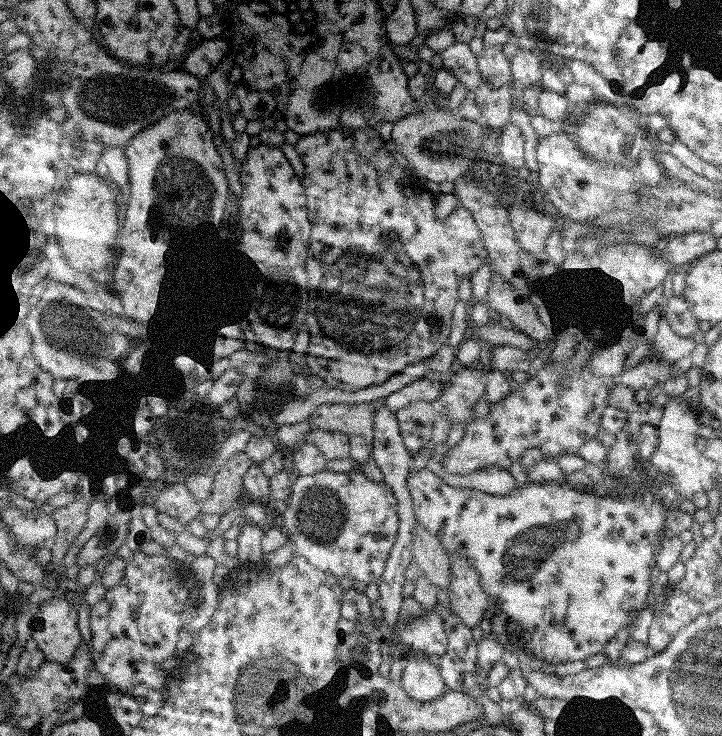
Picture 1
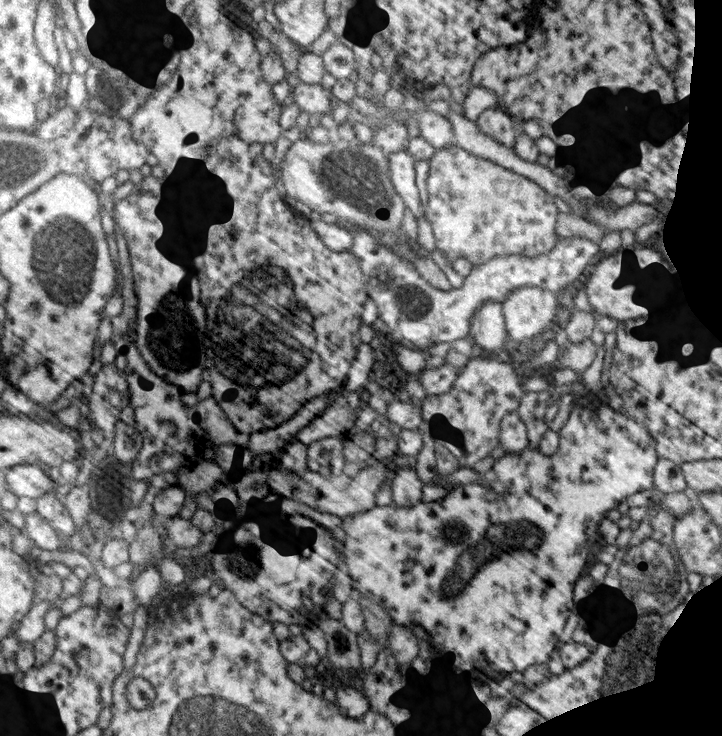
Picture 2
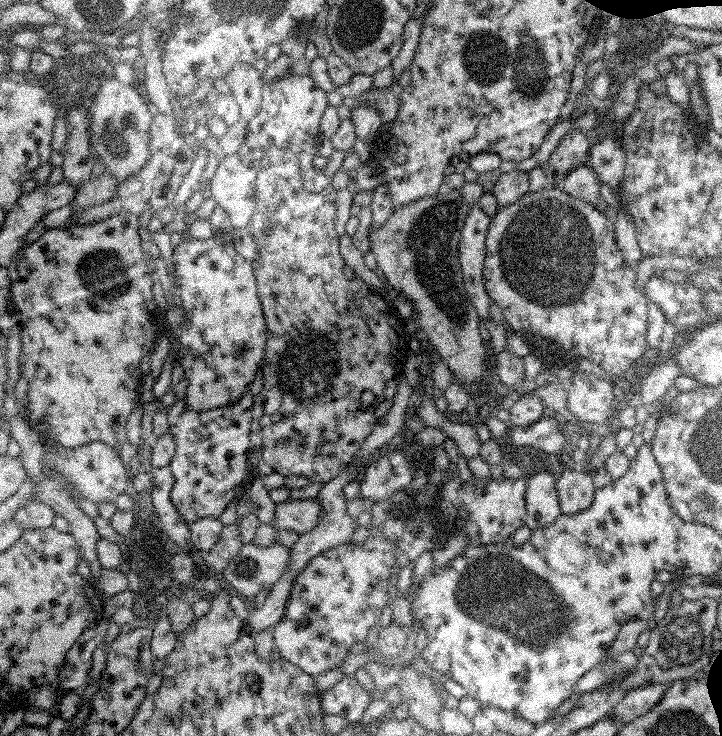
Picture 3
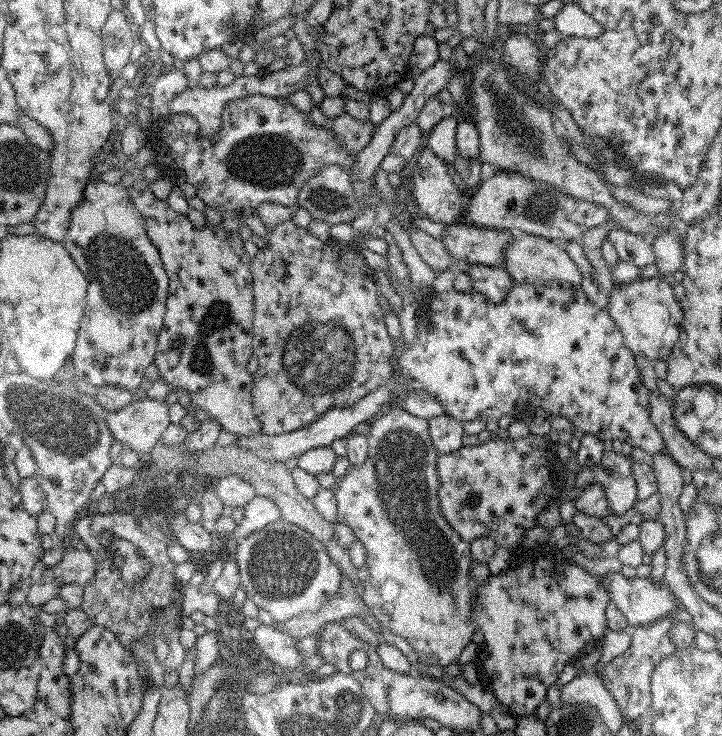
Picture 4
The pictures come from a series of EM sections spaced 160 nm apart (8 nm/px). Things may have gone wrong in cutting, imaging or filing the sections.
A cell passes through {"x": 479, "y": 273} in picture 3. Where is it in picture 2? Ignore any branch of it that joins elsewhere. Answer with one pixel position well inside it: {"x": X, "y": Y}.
{"x": 403, "y": 164}

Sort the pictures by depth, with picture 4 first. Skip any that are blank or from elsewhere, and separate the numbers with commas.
4, 1, 2, 3

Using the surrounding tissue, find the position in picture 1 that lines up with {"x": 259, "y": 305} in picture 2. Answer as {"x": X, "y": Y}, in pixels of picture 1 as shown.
{"x": 368, "y": 265}

